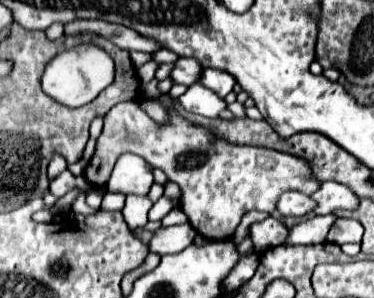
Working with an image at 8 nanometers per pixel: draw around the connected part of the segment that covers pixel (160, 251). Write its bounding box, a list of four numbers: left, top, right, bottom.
[149,223,197,255]

